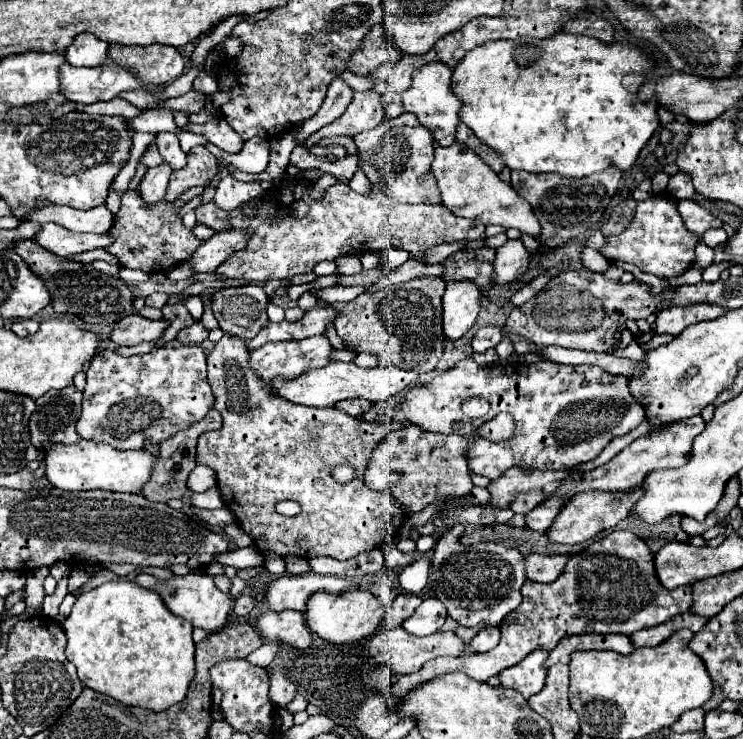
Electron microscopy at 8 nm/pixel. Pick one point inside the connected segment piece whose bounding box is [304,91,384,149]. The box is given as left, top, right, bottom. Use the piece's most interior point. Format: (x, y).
(365, 112)

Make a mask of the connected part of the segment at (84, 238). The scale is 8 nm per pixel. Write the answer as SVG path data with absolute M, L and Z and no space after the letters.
M46 223L34 239L42 247L46 247L48 251L52 251L56 255L62 255L62 257L102 249L102 247L108 247L110 243L114 243L114 239L108 233L104 233L104 235L74 233L74 231L68 231L60 225L56 225L56 223Z

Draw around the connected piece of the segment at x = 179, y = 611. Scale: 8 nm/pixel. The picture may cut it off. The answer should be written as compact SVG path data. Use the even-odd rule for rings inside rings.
M188 573L184 577L172 577L168 581L160 581L152 591L156 591L162 597L162 601L170 613L184 617L194 627L202 627L206 633L214 633L214 631L222 629L226 625L230 609L232 609L230 595L222 593L214 585L210 575L202 575L202 573Z

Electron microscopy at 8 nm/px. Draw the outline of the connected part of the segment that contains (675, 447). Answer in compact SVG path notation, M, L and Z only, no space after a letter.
M696 415L694 419L684 419L682 423L672 423L670 427L666 427L666 431L662 431L662 435L654 435L654 439L642 439L642 437L636 439L624 451L620 451L614 459L610 459L606 465L584 473L580 481L566 483L564 487L554 491L552 495L570 499L570 497L574 497L578 493L584 493L584 491L610 491L610 493L616 493L616 491L632 489L632 487L640 485L642 479L650 471L672 469L672 467L680 467L682 463L686 463L690 447L692 447L692 441L702 431L704 431L704 419L700 415Z

